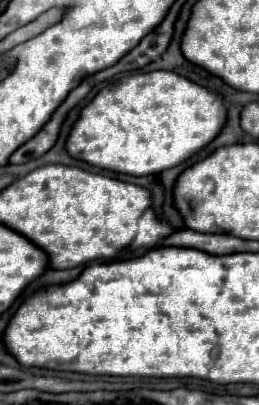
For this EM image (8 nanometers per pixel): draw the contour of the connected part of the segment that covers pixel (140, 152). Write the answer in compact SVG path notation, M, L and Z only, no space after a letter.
M156 70L156 72L144 72L144 74L132 74L124 76L108 86L104 86L94 100L84 106L78 122L74 124L70 138L66 142L68 154L78 160L86 160L92 166L120 172L120 174L132 174L132 176L146 176L146 174L158 174L162 170L174 168L188 158L192 158L196 152L206 148L224 128L228 120L228 108L224 106L224 98L176 72Z

